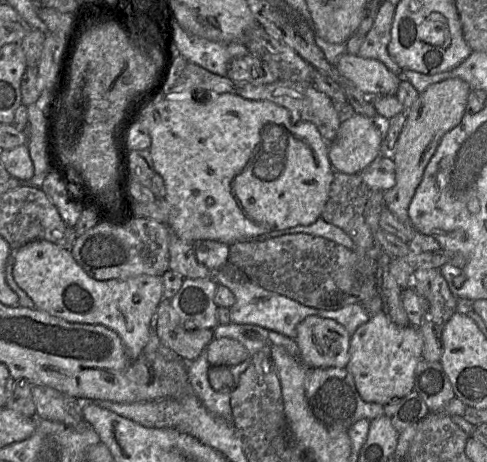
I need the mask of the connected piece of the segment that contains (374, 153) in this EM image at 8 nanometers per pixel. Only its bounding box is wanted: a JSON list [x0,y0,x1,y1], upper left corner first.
[328,113,386,174]

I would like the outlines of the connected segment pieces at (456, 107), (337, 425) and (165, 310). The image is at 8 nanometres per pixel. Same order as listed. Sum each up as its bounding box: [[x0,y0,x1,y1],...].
[[383,78,470,224],[305,368,384,432],[155,298,214,363]]

